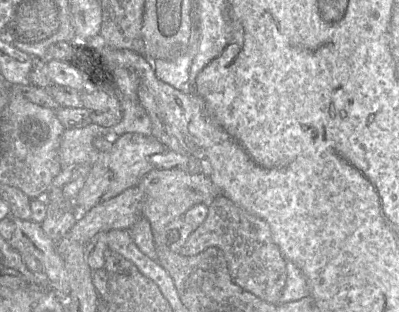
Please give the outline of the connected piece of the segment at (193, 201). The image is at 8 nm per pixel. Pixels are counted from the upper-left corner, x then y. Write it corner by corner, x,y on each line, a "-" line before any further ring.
153,168
141,178
137,186
141,191
142,216
150,222
155,245
161,245
162,234
171,221
182,217
194,205
209,205
214,198
222,195
209,176
203,173
190,174
184,169

